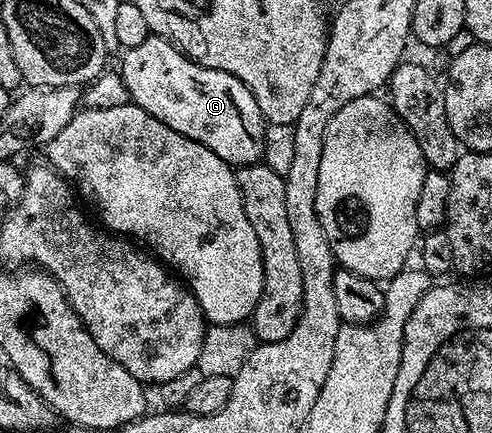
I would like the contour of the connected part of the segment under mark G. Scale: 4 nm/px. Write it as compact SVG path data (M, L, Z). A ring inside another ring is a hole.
M151 35L139 43L139 47L131 47L120 54L119 72L123 83L127 83L129 100L132 104L143 107L147 115L155 115L159 123L167 123L171 131L179 131L179 135L187 135L187 139L195 139L195 143L203 143L219 159L228 165L256 165L265 156L265 131L267 122L259 111L259 103L255 103L255 95L235 75L222 69L203 67L186 57L172 41L165 37Z

